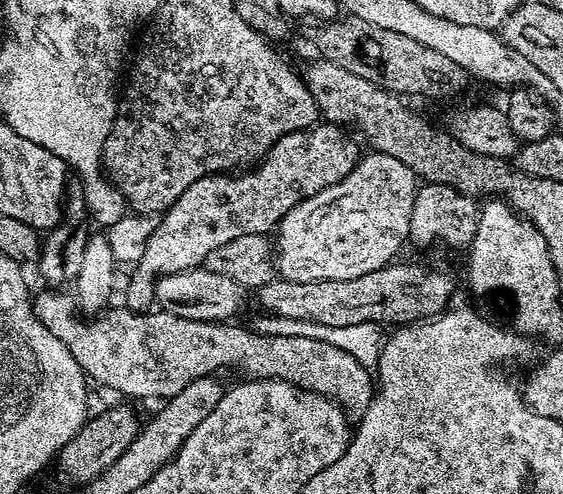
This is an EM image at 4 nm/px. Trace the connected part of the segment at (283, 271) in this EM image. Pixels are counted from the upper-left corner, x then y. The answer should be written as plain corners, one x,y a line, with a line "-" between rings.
367,152
340,183
306,197
276,226
276,273
283,281
356,279
391,264
405,246
416,192
414,173
400,159

